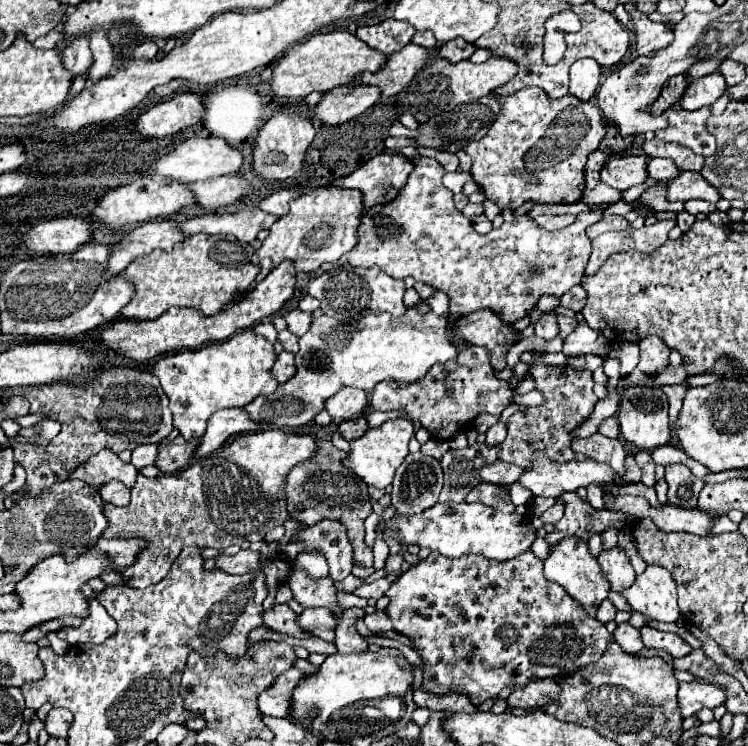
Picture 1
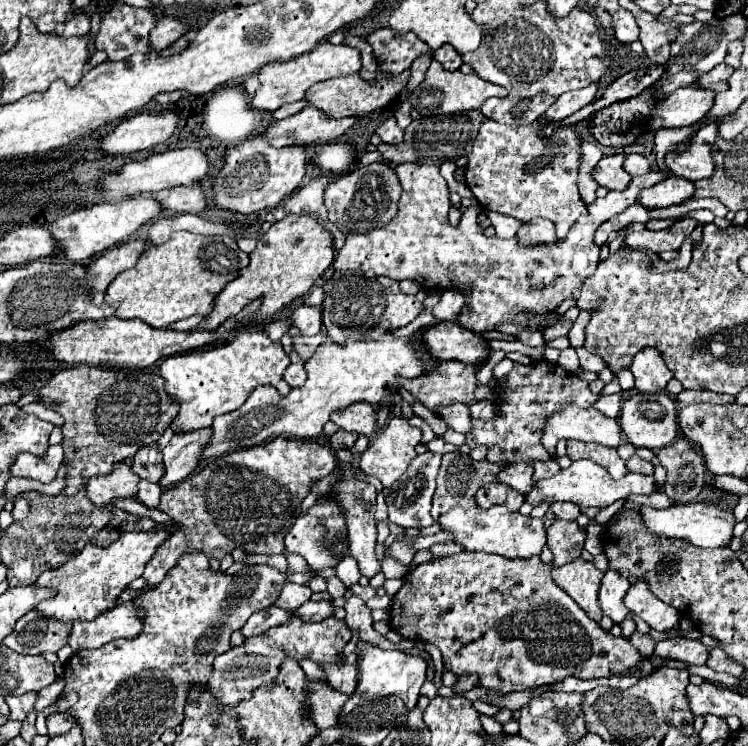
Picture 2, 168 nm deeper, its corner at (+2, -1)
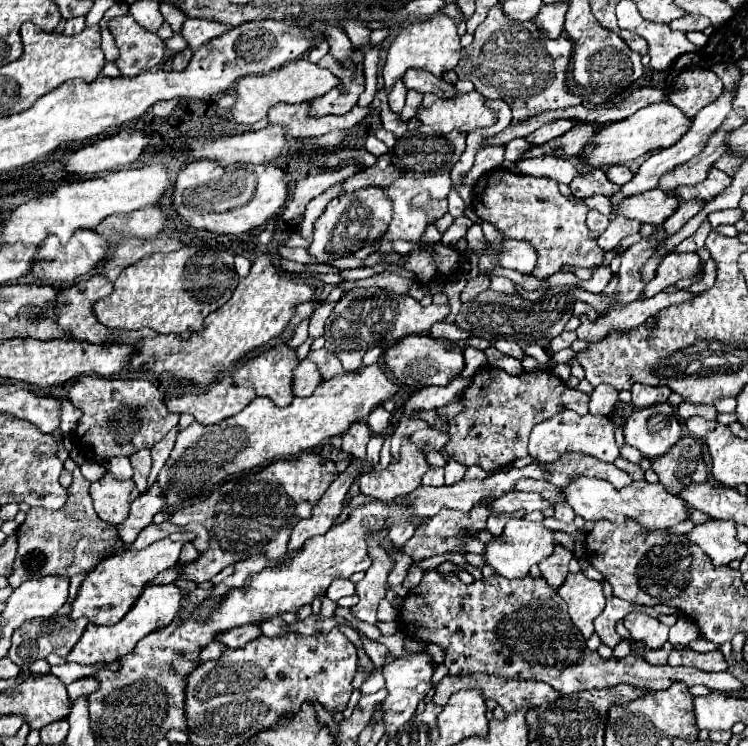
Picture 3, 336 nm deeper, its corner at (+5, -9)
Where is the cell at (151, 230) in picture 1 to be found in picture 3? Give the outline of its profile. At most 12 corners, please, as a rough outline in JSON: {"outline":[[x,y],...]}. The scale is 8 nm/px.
{"outline":[[102,273],[58,293],[56,323],[66,339],[100,343],[110,333],[134,339],[150,329],[108,331],[92,305],[112,291]]}

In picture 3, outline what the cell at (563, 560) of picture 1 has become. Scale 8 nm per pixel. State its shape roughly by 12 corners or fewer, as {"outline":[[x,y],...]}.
{"outline":[[570,573],[558,595],[584,639],[606,597],[598,581]]}

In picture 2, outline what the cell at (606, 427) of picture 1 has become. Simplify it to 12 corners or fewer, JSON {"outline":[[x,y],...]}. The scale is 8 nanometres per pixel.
{"outline":[[575,405],[549,415],[543,435],[555,453],[559,439],[619,447],[617,419]]}

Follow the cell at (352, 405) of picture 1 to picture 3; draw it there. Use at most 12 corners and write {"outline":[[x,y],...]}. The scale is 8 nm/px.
{"outline":[[364,421],[342,435],[342,449],[354,459],[366,457],[372,431]]}

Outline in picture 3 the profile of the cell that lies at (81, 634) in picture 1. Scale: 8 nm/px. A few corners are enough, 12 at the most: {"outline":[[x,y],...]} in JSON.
{"outline":[[150,585],[116,625],[90,623],[66,657],[112,663],[182,609],[176,585]]}

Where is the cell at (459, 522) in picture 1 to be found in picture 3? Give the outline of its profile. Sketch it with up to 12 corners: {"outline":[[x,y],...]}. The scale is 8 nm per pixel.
{"outline":[[508,519],[484,557],[502,577],[522,579],[552,555],[542,523]]}

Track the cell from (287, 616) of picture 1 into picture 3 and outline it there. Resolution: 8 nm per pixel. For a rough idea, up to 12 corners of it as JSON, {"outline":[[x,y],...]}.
{"outline":[[234,627],[218,635],[228,649],[260,637],[258,627]]}

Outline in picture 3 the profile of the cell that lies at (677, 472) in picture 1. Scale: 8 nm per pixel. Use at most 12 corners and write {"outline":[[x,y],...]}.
{"outline":[[684,435],[652,463],[678,495],[708,477],[702,443]]}

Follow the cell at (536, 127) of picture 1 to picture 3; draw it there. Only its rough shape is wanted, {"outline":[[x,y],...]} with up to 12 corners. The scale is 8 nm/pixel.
{"outline":[[490,171],[472,205],[538,251],[532,271],[596,269],[588,205],[548,177]]}

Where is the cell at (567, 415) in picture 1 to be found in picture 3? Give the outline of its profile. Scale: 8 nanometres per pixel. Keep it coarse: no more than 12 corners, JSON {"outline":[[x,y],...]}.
{"outline":[[476,371],[446,453],[484,471],[528,455],[532,427],[588,413],[588,395],[550,371]]}

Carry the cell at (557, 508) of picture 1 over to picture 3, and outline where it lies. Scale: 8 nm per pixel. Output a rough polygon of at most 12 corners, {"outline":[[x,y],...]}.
{"outline":[[556,504],[554,517],[564,523],[573,522],[573,509]]}

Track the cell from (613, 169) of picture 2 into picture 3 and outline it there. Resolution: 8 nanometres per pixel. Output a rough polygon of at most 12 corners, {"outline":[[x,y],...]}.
{"outline":[[602,169],[580,173],[570,191],[576,199],[612,197],[620,187]]}

